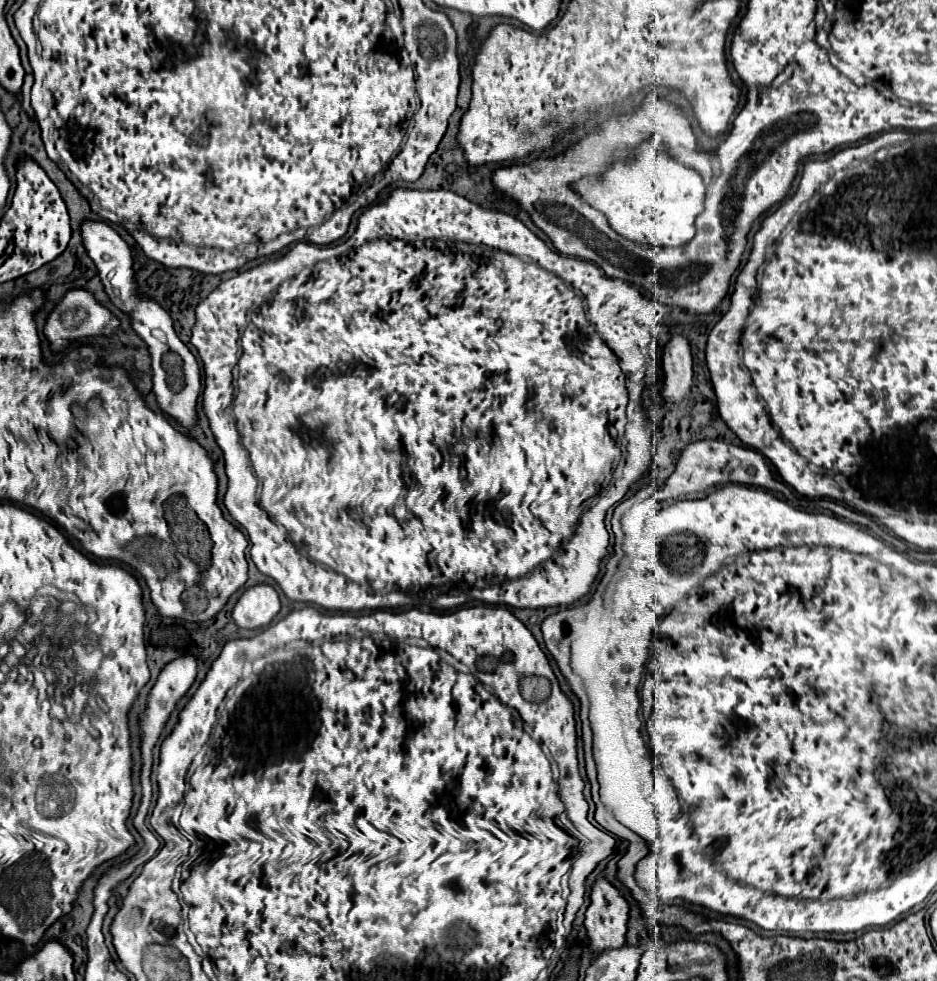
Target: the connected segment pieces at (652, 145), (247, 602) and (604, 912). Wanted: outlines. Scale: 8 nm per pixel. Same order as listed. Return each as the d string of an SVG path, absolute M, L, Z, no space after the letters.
M652 135L648 141L636 147L634 161L630 165L616 161L600 179L582 179L576 183L578 193L598 211L602 211L614 231L618 231L626 239L634 239L638 243L650 243L654 247L678 247L688 243L694 237L694 219L702 211L704 201L704 183L696 171L676 163L664 153L664 143L660 135Z
M254 585L246 589L234 605L232 619L242 629L266 627L280 611L280 599L272 585Z
M598 877L594 881L590 907L586 909L584 921L594 953L610 947L622 947L626 943L624 935L628 909L628 901L622 897L620 889L614 887L606 877Z

